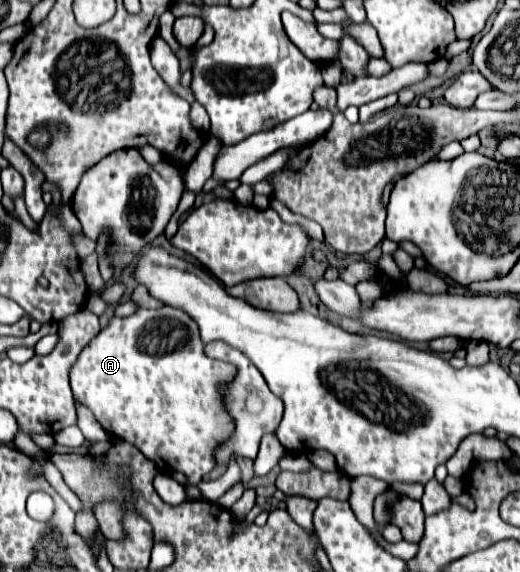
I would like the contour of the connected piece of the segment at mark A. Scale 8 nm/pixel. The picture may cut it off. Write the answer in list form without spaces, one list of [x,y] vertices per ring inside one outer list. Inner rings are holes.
[[[166,305],[166,307],[154,309],[154,311],[150,311],[150,309],[140,309],[140,311],[136,311],[134,315],[124,317],[124,319],[122,319],[122,317],[112,317],[110,323],[108,323],[108,327],[102,329],[102,331],[88,343],[88,347],[82,351],[82,355],[80,355],[78,361],[74,363],[72,373],[70,373],[70,387],[72,387],[72,393],[74,393],[74,401],[80,403],[80,405],[84,405],[84,407],[88,407],[88,409],[94,413],[96,421],[98,421],[112,437],[118,437],[118,439],[124,439],[124,441],[136,445],[150,461],[156,463],[156,467],[158,467],[160,473],[170,475],[172,479],[176,479],[176,481],[182,483],[182,485],[198,485],[198,483],[202,481],[202,477],[204,477],[206,473],[210,473],[210,471],[216,467],[214,455],[212,455],[214,443],[218,443],[220,439],[224,439],[224,437],[230,435],[230,431],[232,431],[232,419],[230,419],[230,415],[226,415],[226,409],[224,409],[222,399],[220,399],[220,393],[218,393],[218,385],[220,385],[220,383],[226,383],[226,381],[230,381],[230,379],[234,379],[234,367],[228,365],[228,363],[210,359],[210,357],[204,353],[204,341],[200,339],[196,321],[194,321],[188,313],[184,313],[184,311],[176,309],[176,307],[168,307],[168,305]]]

